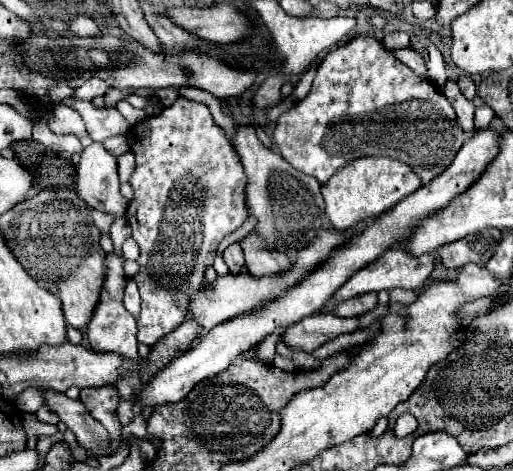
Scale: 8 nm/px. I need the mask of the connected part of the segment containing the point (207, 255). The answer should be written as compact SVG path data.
M177 98L175 104L167 106L161 114L135 124L127 140L137 158L137 168L129 180L135 200L127 208L127 222L141 250L137 258L141 270L133 278L141 292L141 310L137 314L139 342L153 346L187 318L189 308L185 308L185 304L197 288L203 288L203 272L213 264L219 242L245 222L245 172L225 130L213 122L209 108L187 98Z

